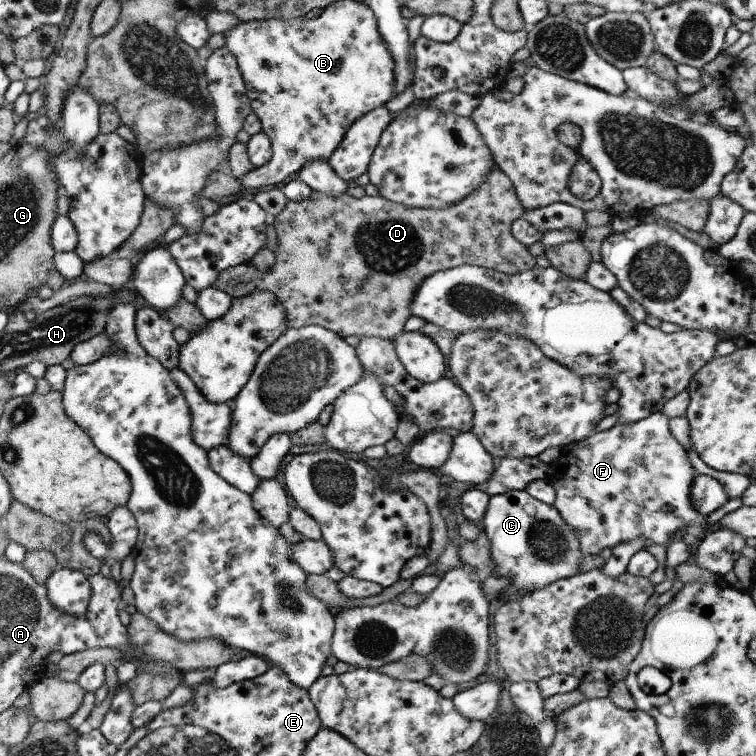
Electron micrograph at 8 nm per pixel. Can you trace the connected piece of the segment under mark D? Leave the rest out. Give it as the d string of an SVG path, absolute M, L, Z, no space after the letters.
M498 166L493 167L489 172L487 180L477 187L471 195L445 209L423 209L422 207L410 208L394 201L389 201L384 197L377 195L375 197L364 195L362 198L351 197L347 192L339 197L333 197L320 191L312 191L312 194L301 201L288 201L284 210L271 219L276 231L276 250L274 250L274 264L265 271L261 272L250 263L242 263L232 268L227 268L219 274L219 278L213 282L213 286L218 290L223 290L233 298L240 298L256 290L263 290L272 293L278 301L284 305L287 314L288 328L299 329L303 326L320 325L325 329L333 330L344 338L347 336L378 337L386 340L394 338L403 331L404 324L412 315L411 302L415 293L419 290L422 281L432 276L438 271L453 269L454 267L468 263L469 265L478 265L487 269L494 269L507 275L513 275L525 270L532 270L536 267L536 259L532 256L528 247L520 244L511 233L511 224L525 213L518 195L516 194L512 181L502 172Z

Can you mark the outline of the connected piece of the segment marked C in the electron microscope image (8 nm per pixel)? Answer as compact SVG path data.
M508 491L499 495L494 495L490 497L489 505L487 511L484 513L482 520L480 522L480 527L487 534L488 540L490 541L491 548L490 554L495 564L493 568L492 576L503 576L508 577L510 580L509 585L503 590L503 598L497 596L498 599L502 599L506 602L513 601L514 599L521 599L525 595L529 595L531 592L539 591L544 587L550 586L554 581L560 579L567 579L577 575L578 573L582 573L580 571L580 562L583 560L584 554L581 549L581 542L577 539L577 532L561 517L561 514L558 512L558 509L554 505L549 505L536 498L532 498L529 492L524 491Z

